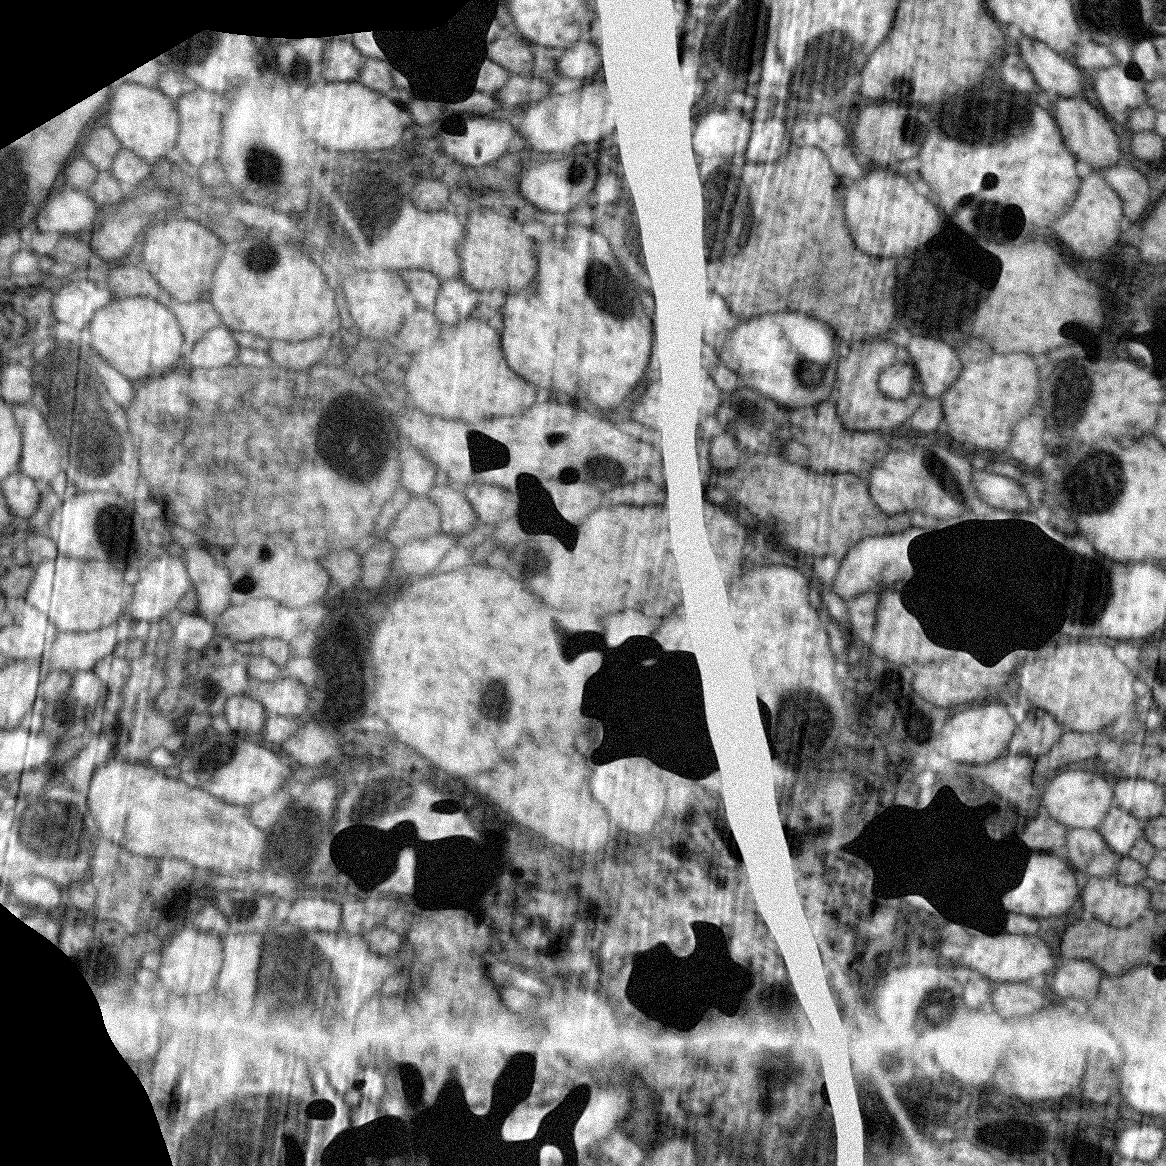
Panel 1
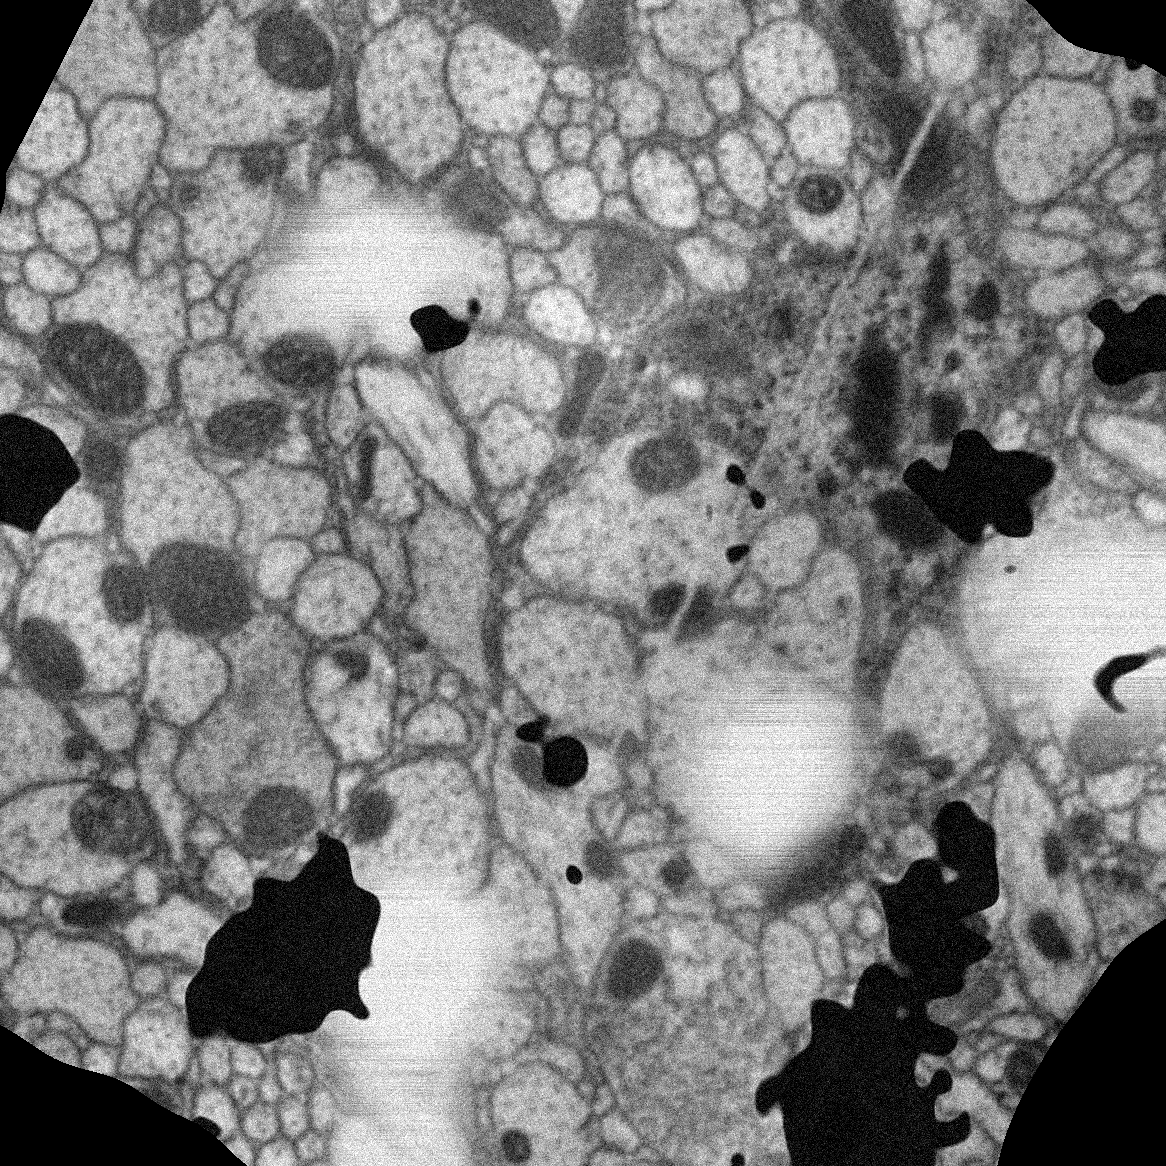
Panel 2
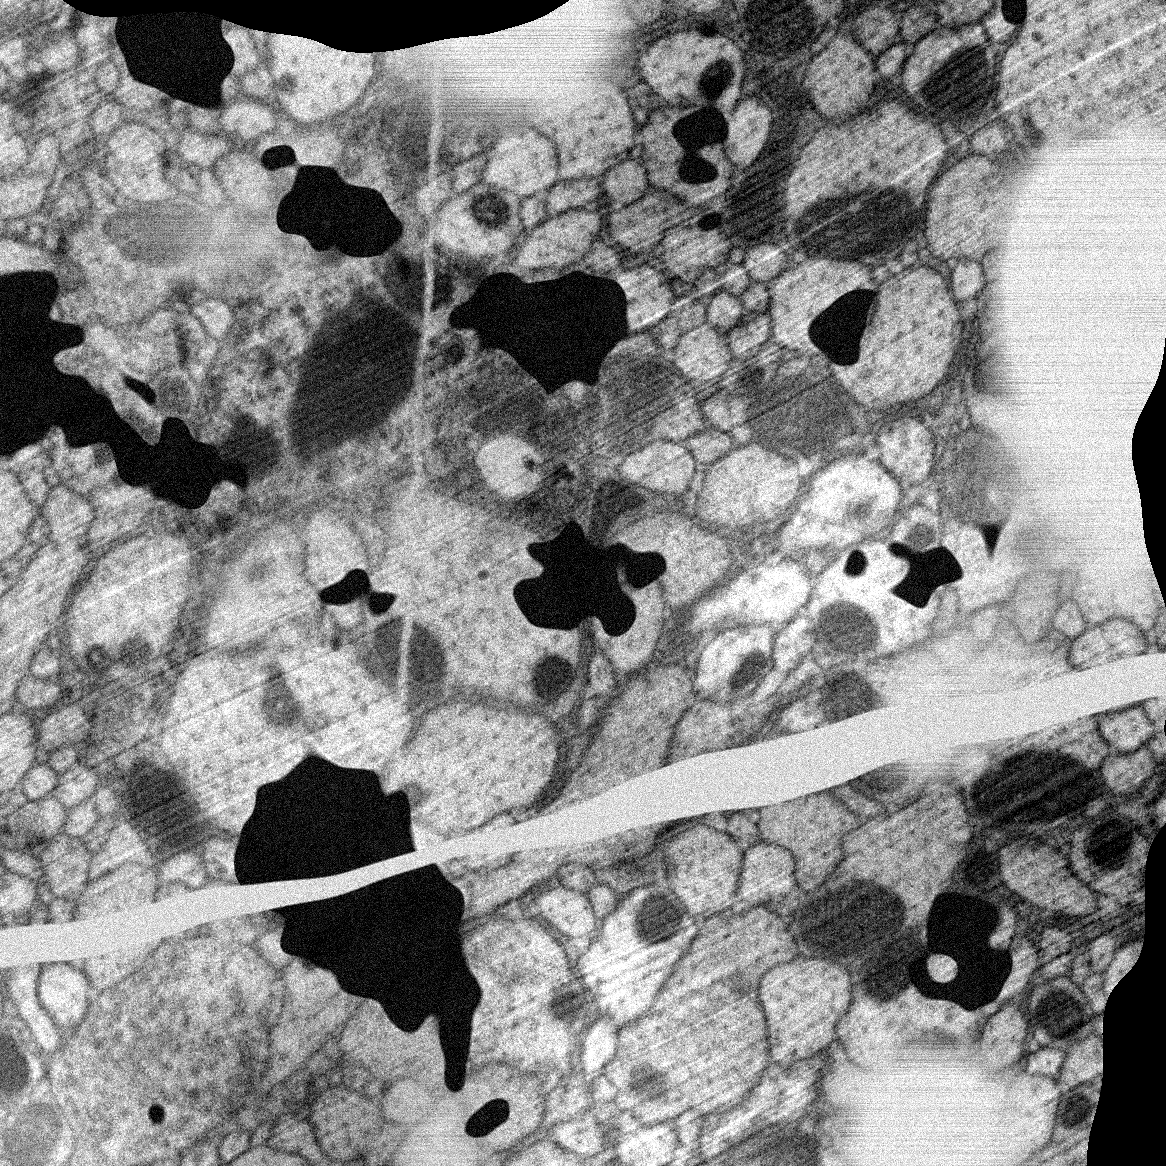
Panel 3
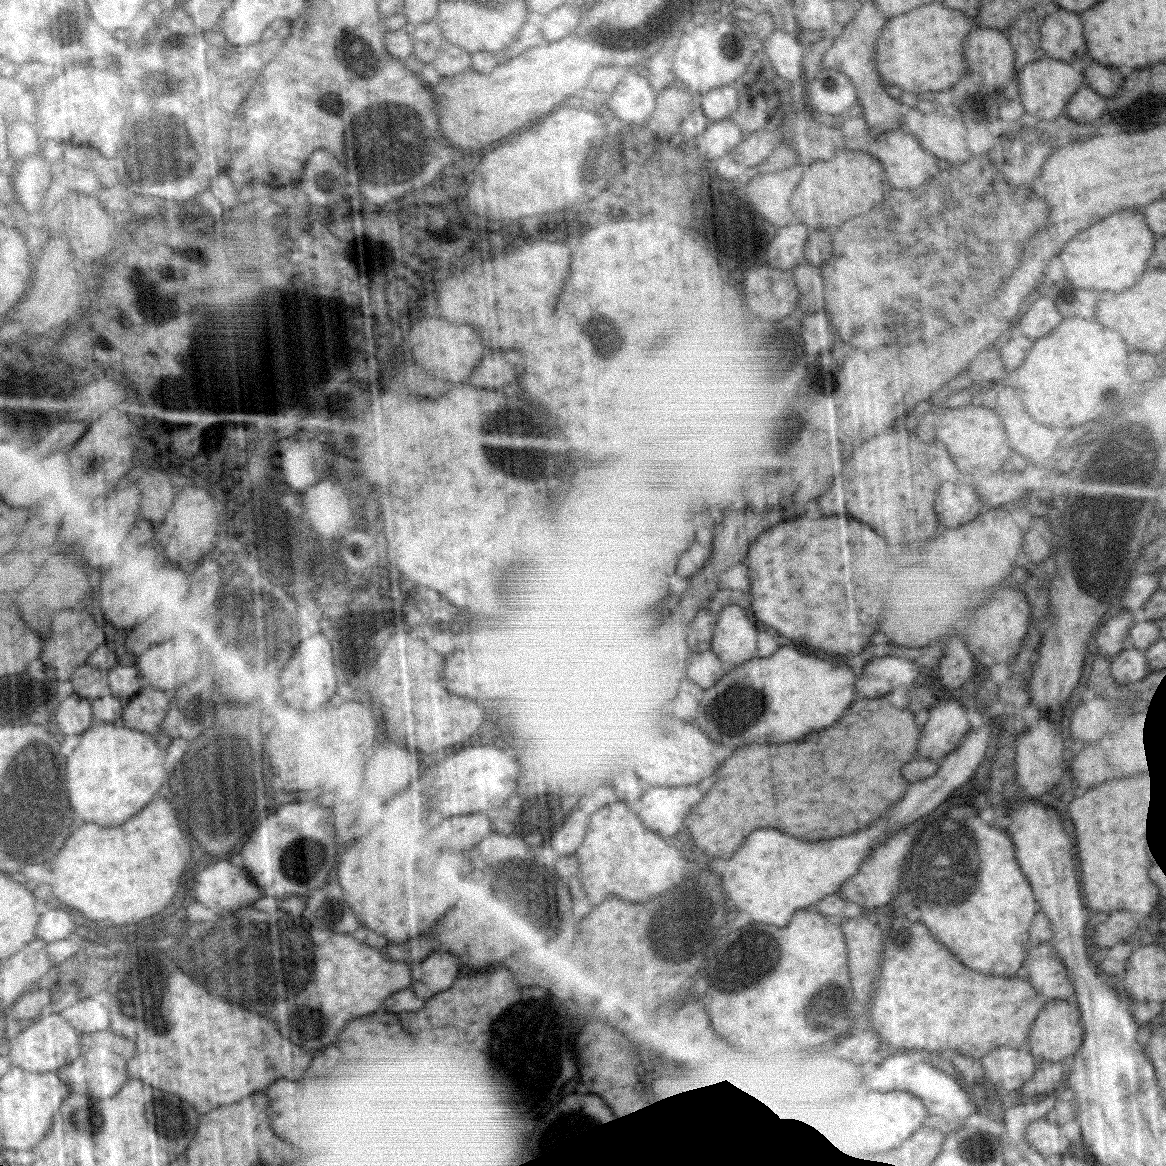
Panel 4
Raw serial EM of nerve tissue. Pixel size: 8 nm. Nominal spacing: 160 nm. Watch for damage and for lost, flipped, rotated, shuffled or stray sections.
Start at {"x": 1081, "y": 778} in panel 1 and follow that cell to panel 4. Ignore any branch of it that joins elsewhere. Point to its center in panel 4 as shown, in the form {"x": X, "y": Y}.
{"x": 167, "y": 667}

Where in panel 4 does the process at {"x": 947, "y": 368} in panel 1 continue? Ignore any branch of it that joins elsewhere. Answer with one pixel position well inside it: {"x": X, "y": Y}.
{"x": 663, "y": 812}

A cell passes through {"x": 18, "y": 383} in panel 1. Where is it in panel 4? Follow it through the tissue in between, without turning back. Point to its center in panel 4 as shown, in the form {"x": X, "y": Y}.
{"x": 1086, "y": 105}

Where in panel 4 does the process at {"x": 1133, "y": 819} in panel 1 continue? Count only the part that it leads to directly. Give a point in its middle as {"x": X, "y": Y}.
{"x": 124, "y": 683}

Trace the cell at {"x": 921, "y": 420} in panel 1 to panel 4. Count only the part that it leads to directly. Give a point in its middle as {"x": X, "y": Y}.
{"x": 665, "y": 754}

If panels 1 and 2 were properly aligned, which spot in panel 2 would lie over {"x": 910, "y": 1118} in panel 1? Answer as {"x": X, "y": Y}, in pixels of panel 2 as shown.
{"x": 909, "y": 144}

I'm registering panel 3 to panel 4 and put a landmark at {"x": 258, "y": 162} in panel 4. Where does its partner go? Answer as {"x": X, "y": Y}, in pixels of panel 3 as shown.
{"x": 164, "y": 330}

